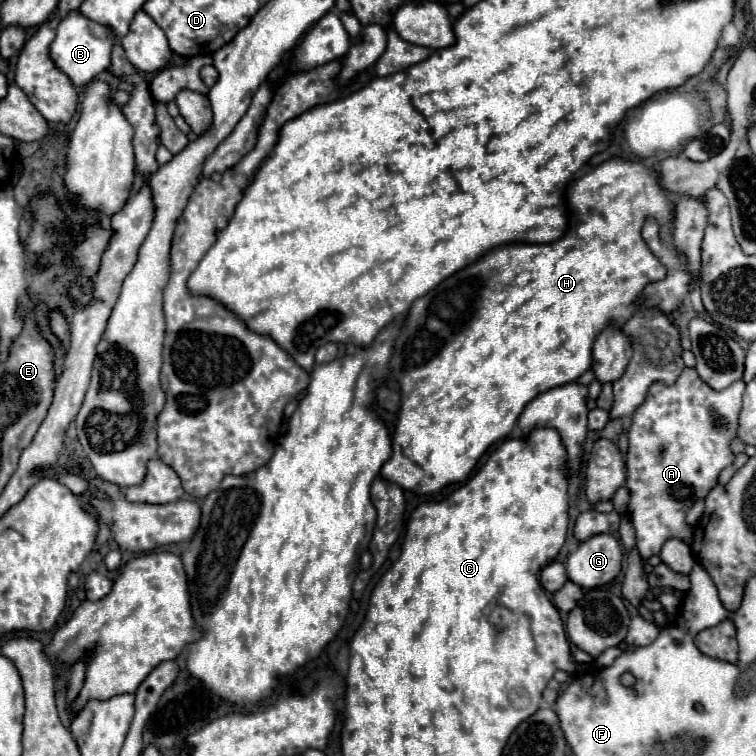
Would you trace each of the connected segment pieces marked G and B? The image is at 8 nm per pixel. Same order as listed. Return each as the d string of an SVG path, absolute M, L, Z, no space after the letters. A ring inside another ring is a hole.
M596 534L582 542L566 560L568 578L580 588L612 582L622 568L622 548L612 534Z
M72 10L58 24L56 38L50 46L50 56L56 62L56 66L72 80L74 86L84 86L110 66L110 52L114 42L116 36L108 26L88 20L80 14L80 10Z

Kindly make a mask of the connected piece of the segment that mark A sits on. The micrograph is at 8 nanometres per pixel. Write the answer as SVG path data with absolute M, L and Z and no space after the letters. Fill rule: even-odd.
M684 368L682 376L672 386L664 386L656 382L644 404L634 412L632 424L626 430L628 436L628 476L626 486L630 488L630 502L628 502L628 516L636 530L636 548L640 554L648 560L654 554L660 554L662 544L668 538L678 538L686 544L692 544L692 526L686 524L686 512L692 508L692 504L700 498L704 498L718 482L718 474L734 462L734 454L730 450L732 438L736 438L738 430L738 414L742 408L742 394L744 394L744 382L736 382L720 392L712 390L708 384L704 384L694 368ZM714 412L718 412L726 420L726 428L718 428L714 422Z

